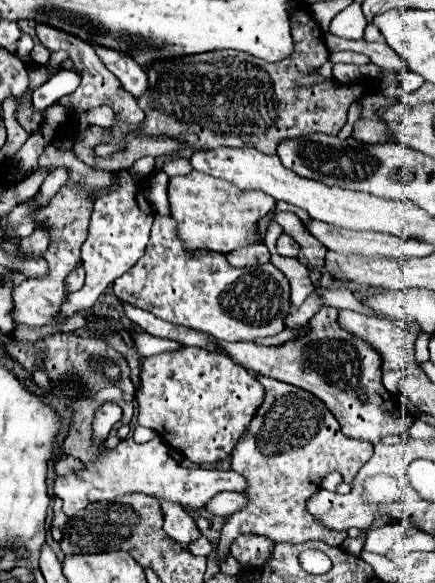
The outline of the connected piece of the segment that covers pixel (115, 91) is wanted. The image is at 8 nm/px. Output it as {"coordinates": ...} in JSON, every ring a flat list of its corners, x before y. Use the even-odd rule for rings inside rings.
{"coordinates":[[36,25,36,35,40,39,40,43,50,51,58,51,58,49,66,49,70,53,70,59,74,61,74,65,82,71,82,81,80,81,80,87,72,93,72,95,66,95,62,97,58,103,64,105,66,109,74,111,74,113,82,113,82,111,88,111,92,107,98,107,98,105,108,105,114,109,116,117,118,117,118,123,126,123,126,125,142,125,144,121,144,111,138,107,138,101,134,97,130,97,130,93,122,91,120,89,120,81,110,73,106,71,106,67,102,65,102,61,98,59,98,55,94,53,94,47,80,41,78,37,66,33,66,31,60,31,60,29,54,29,50,25]]}

